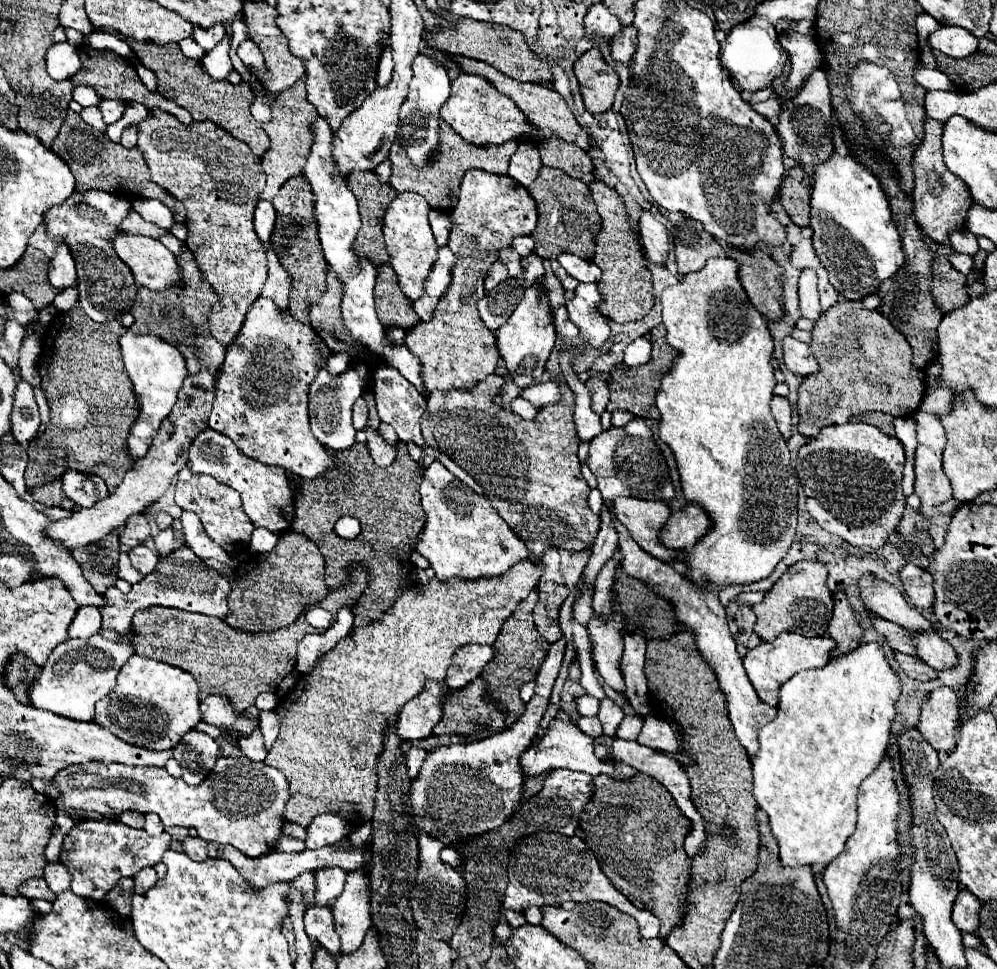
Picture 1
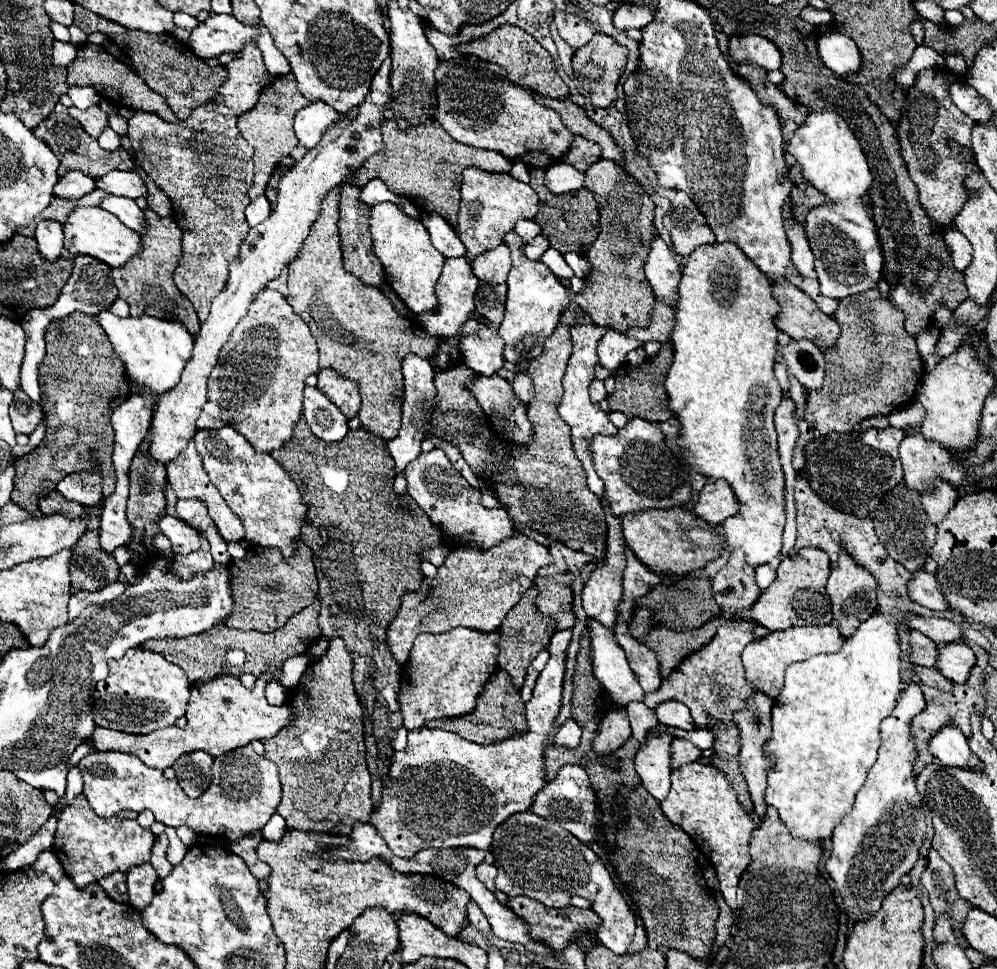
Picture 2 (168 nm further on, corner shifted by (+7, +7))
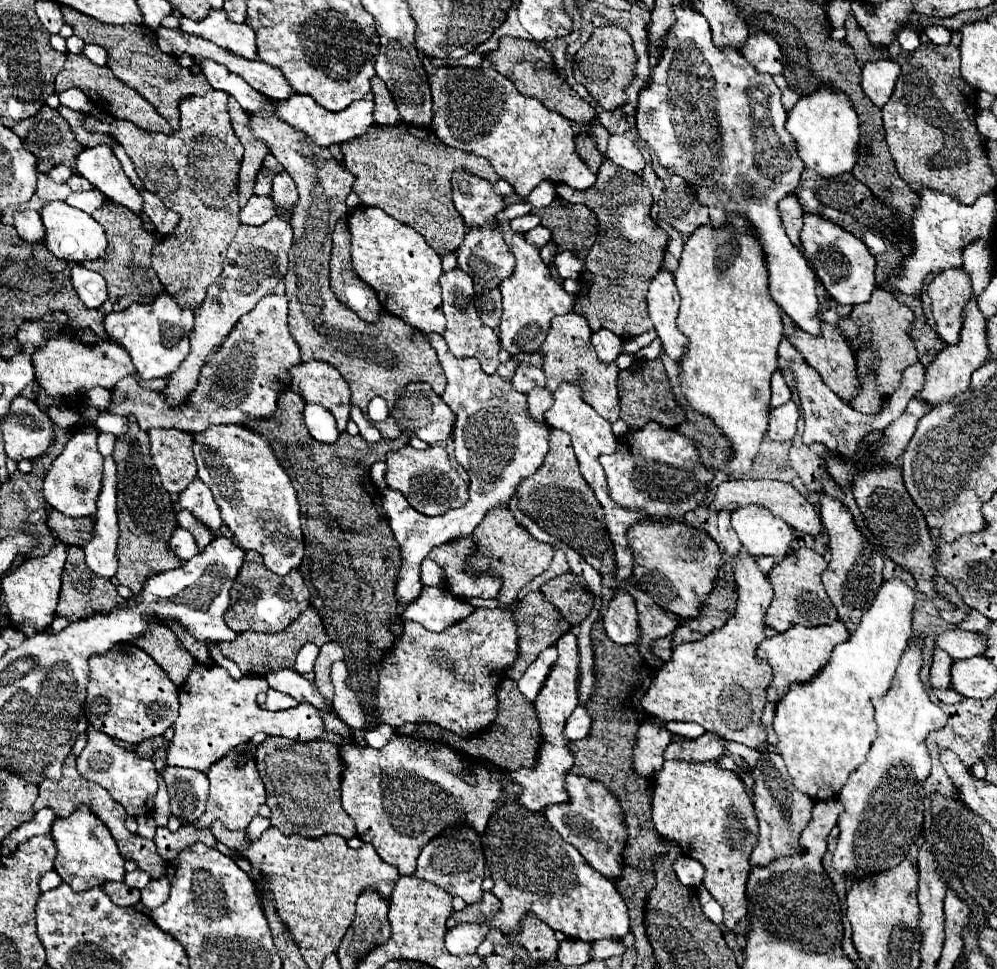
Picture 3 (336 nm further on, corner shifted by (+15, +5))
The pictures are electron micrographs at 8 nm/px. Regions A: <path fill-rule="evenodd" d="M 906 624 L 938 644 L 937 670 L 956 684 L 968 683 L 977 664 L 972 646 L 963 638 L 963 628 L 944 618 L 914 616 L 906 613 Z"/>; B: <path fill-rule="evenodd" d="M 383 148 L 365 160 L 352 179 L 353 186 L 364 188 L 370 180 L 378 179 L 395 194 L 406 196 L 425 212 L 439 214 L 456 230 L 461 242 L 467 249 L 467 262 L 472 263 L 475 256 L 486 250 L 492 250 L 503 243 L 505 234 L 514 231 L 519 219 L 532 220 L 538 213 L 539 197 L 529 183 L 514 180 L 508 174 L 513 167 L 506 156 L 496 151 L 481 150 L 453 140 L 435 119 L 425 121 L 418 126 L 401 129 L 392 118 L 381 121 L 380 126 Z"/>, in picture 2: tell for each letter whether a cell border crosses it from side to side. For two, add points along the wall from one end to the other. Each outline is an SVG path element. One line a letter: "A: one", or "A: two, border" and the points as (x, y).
A: two, border (966, 642), (952, 642), (938, 644)
B: two, border (507, 173), (489, 172), (474, 166), (467, 167), (461, 173), (457, 230)

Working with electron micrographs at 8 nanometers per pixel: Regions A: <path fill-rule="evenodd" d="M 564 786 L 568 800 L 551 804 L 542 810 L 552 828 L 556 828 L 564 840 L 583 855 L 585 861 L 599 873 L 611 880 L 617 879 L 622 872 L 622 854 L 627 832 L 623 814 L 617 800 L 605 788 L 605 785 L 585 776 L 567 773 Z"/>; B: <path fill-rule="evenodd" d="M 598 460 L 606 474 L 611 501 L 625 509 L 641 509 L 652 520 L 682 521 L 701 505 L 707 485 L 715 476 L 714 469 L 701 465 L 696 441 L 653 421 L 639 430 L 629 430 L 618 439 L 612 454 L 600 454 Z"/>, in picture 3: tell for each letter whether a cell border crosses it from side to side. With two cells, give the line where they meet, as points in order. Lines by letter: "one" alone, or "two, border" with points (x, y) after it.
A: one
B: one

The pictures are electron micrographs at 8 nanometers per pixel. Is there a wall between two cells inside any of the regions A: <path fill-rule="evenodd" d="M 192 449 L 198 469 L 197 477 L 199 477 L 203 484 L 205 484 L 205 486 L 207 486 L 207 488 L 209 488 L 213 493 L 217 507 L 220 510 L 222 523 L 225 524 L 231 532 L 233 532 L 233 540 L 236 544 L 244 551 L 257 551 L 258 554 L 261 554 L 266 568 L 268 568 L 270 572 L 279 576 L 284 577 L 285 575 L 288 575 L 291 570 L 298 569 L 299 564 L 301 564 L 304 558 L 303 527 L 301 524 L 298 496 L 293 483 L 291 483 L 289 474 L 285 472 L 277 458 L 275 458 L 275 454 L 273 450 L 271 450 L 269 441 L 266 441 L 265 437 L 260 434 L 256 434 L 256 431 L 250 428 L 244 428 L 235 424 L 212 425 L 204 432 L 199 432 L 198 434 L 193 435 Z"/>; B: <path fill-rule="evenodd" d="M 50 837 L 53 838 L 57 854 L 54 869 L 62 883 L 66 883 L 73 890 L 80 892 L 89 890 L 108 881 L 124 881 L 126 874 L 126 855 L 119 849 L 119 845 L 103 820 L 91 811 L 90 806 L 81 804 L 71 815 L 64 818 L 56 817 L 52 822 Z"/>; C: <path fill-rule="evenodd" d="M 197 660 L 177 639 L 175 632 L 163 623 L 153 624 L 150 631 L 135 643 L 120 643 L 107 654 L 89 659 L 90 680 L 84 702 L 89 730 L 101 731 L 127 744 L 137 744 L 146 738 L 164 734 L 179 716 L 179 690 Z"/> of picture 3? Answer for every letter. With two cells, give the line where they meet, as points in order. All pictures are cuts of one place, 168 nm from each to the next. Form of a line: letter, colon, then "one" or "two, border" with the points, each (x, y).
A: one
B: one
C: two, border (134, 644), (143, 649), (165, 674), (180, 686)

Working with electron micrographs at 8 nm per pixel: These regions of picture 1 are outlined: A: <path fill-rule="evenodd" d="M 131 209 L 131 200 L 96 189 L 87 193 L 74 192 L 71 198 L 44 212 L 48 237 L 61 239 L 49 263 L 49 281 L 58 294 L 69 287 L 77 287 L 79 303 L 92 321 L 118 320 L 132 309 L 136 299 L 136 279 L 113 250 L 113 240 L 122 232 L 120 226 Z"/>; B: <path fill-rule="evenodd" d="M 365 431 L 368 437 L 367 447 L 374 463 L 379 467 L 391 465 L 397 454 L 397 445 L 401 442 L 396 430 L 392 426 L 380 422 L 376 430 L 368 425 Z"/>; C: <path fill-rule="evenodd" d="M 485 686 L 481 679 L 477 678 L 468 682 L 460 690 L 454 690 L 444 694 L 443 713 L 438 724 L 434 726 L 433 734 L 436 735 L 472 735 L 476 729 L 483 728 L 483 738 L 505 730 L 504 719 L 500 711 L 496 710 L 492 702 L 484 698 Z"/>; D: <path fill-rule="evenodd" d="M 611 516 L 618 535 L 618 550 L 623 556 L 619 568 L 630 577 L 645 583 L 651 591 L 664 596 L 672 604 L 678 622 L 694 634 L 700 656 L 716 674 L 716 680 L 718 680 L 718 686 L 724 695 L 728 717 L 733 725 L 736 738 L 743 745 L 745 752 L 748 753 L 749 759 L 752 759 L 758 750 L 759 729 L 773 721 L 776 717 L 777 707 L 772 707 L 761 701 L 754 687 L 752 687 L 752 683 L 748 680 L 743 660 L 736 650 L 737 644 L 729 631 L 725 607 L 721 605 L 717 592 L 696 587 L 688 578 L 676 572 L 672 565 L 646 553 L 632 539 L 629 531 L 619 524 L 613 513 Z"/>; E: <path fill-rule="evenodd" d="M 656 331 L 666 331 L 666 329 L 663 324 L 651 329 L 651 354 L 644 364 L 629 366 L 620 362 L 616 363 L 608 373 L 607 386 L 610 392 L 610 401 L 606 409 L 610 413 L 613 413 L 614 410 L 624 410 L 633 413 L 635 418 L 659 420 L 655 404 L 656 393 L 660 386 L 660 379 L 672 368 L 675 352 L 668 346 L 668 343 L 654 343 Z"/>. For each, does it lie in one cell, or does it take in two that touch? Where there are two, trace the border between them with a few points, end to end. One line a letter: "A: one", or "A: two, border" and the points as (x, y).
A: two, border (60, 243), (66, 245), (73, 258), (77, 286)
B: two, border (376, 430), (388, 443), (396, 447)
C: one
D: one
E: one

